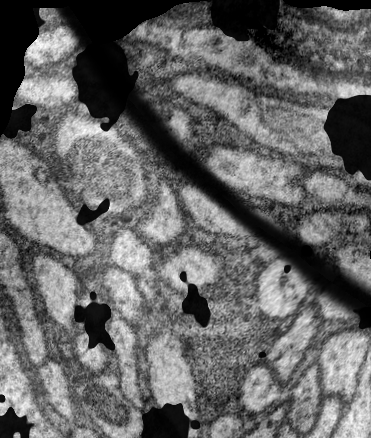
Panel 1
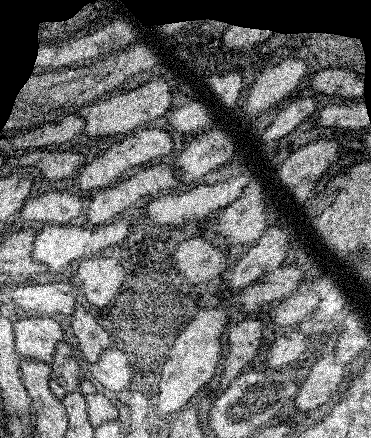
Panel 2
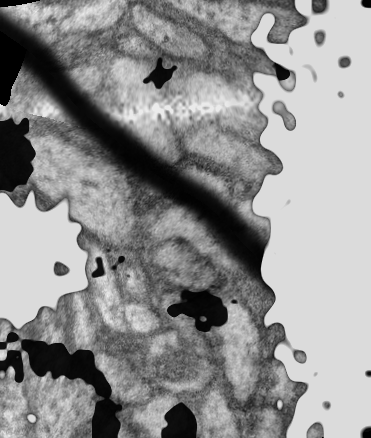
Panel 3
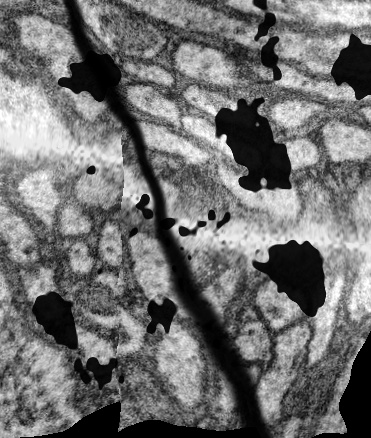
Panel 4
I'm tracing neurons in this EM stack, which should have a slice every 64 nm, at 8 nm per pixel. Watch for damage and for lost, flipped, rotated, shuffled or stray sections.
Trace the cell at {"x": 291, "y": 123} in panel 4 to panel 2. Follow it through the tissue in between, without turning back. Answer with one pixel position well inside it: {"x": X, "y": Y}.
{"x": 56, "y": 167}

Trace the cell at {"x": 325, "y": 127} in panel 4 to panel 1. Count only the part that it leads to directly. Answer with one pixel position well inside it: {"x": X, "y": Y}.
{"x": 366, "y": 271}

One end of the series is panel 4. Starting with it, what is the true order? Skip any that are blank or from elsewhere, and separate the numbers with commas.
4, 2, 1, 3

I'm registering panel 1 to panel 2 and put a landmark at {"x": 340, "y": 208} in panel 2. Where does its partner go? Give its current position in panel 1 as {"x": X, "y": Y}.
{"x": 16, "y": 171}

